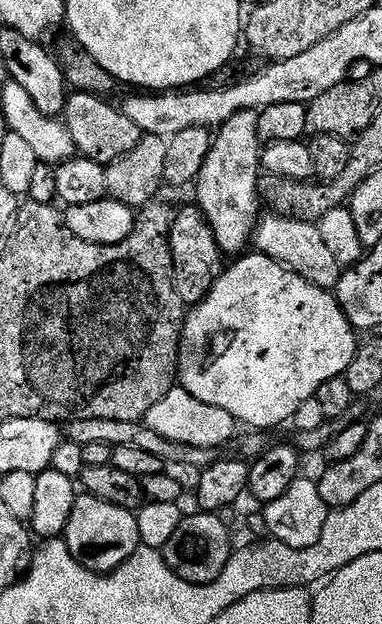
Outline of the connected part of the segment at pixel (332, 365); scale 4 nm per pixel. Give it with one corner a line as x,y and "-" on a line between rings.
248,252
237,257
236,262
227,267
220,279
210,288
210,292
201,302
195,303
187,311
184,320
184,330
180,334
180,360
178,363
178,382
190,396
202,400
202,404
210,404
230,412
230,416
236,418
237,423
246,425
256,432
271,431
271,426
280,426
291,423
294,412
298,412
301,404
306,404
306,400
316,397
318,388
326,384
326,380
334,380
344,375
350,368
350,360
354,360
356,347
358,345
357,331
346,320
342,308
336,302
335,293
318,288
310,284
302,276
298,276
293,270
286,269
282,264
270,260
265,254
259,252

